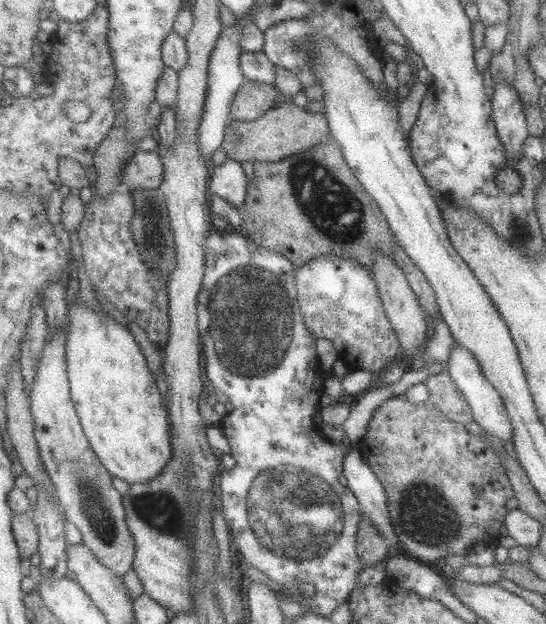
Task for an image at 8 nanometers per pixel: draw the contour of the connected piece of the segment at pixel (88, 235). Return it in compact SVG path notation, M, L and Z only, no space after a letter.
M124 188L110 194L110 196L100 197L96 195L88 203L86 218L84 218L79 231L84 247L84 255L86 255L86 270L92 285L95 286L94 288L98 293L102 297L107 297L110 303L114 304L128 319L133 320L142 330L145 330L149 334L151 341L162 351L162 348L167 348L168 343L171 341L171 330L173 329L169 293L171 277L168 274L158 272L158 269L150 266L142 258L141 249L138 248L138 242L134 238L133 232L134 209L136 209L134 196Z

